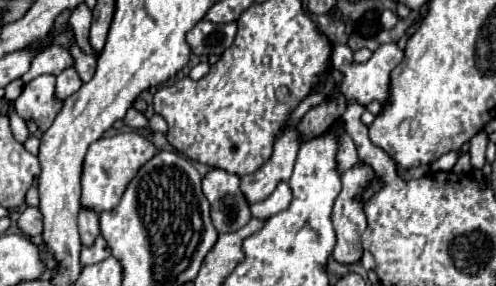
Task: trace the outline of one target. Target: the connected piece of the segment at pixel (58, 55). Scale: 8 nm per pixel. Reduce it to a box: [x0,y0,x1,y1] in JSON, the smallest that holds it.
[22,45,72,83]

